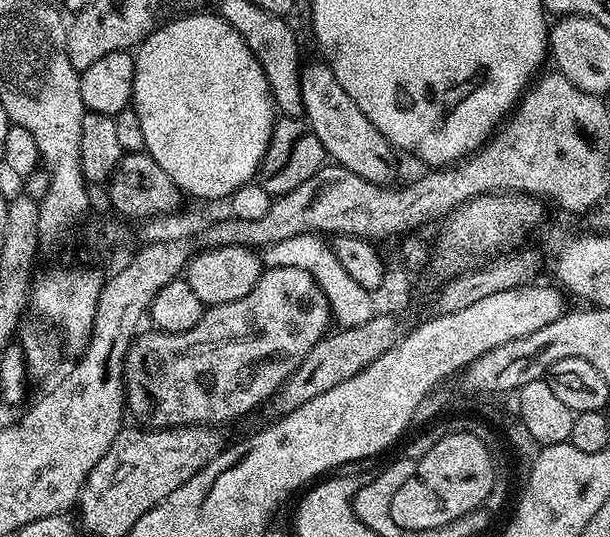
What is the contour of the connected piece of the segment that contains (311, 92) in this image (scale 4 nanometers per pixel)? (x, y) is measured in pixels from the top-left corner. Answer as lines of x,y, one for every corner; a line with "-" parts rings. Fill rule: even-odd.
307,60
300,75
300,95
304,99
304,120
309,125
316,139
320,139
320,147
324,147
327,158
333,164
352,171
352,175
360,175
373,185
387,187
395,184
394,176
398,173
398,157
390,140
372,123
368,123
368,115
356,107
356,103
348,96
348,91
340,87
336,75
327,67
325,60

